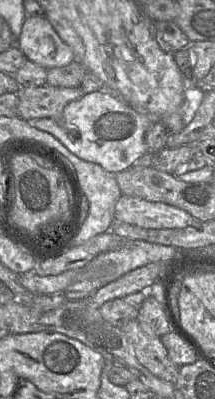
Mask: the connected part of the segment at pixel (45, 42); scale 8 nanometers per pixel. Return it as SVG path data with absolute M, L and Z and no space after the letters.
M27 16L17 46L27 60L46 69L66 66L75 56L45 16Z

